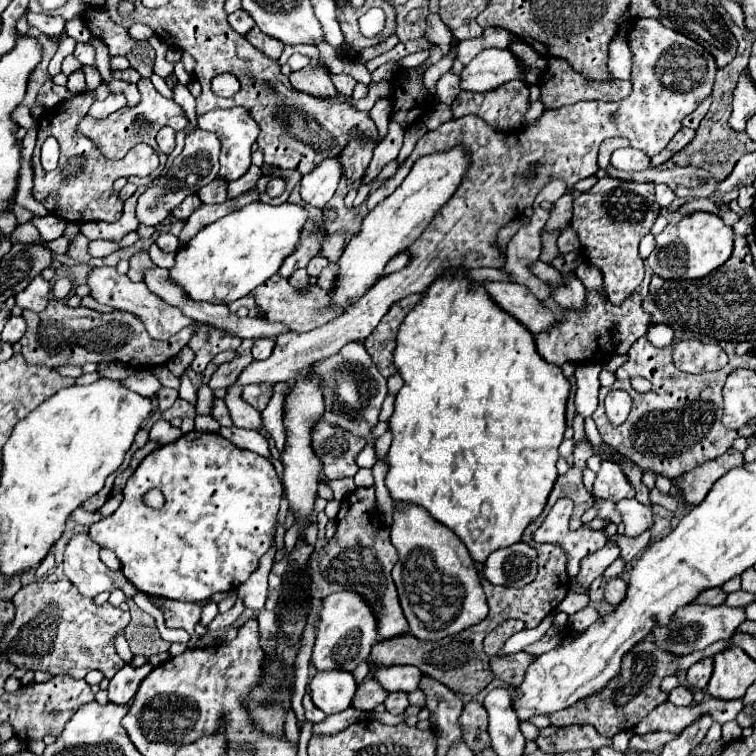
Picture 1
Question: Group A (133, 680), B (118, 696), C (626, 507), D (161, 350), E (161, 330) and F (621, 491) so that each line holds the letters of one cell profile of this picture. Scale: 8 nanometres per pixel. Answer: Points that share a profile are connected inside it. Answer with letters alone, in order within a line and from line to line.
A B
C
D
E
F

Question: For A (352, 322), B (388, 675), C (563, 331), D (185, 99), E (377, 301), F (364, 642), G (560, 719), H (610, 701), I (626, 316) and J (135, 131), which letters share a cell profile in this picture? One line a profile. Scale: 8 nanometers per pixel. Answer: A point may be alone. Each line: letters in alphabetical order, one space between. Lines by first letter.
A E
B
C I
D
F
G H
J

